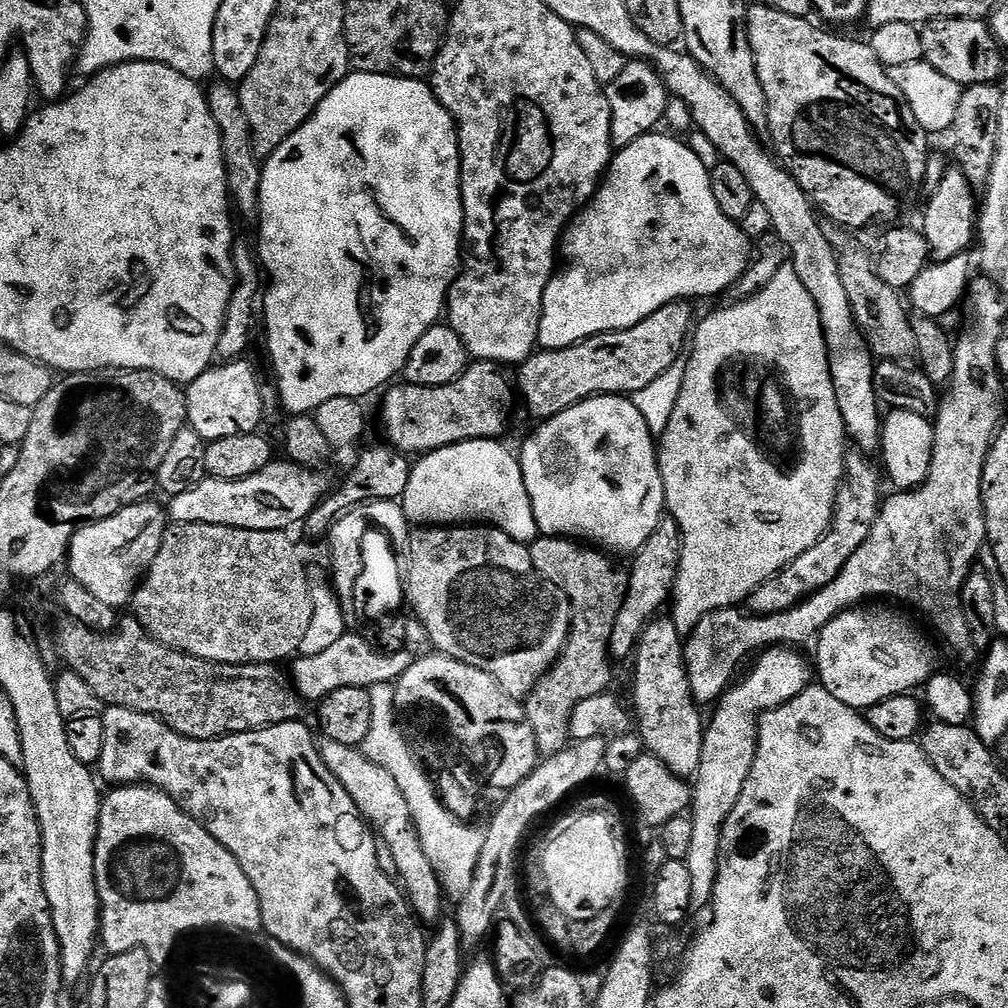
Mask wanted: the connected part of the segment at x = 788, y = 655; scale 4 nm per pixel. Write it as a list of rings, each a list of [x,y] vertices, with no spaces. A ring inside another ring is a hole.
[[[792,646],[765,648],[755,657],[756,665],[748,677],[739,684],[733,683],[711,709],[712,720],[707,721],[702,742],[702,762],[692,784],[690,815],[694,831],[690,841],[690,854],[684,861],[690,870],[690,883],[694,890],[692,907],[699,910],[709,903],[712,884],[716,881],[720,839],[726,818],[738,806],[742,790],[750,778],[750,770],[756,761],[756,743],[760,737],[760,717],[773,712],[778,706],[798,698],[814,680],[814,672]],[[760,656],[760,657],[759,657]]]

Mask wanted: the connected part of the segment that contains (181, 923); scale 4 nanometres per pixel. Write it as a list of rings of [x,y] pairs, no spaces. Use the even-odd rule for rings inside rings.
[[[143,783],[126,784],[116,786],[111,789],[112,793],[103,797],[100,805],[100,821],[98,822],[98,834],[96,835],[96,845],[94,846],[94,878],[96,879],[96,889],[100,899],[100,934],[98,937],[105,953],[117,956],[126,950],[141,948],[150,954],[153,965],[164,964],[173,955],[176,941],[186,932],[195,932],[205,928],[228,928],[242,930],[243,932],[260,932],[263,929],[262,906],[258,902],[258,894],[254,894],[254,886],[250,886],[250,878],[246,878],[246,870],[238,866],[238,858],[222,846],[204,829],[200,823],[192,816],[182,811],[179,806],[171,800],[164,792],[155,786],[145,786]]]

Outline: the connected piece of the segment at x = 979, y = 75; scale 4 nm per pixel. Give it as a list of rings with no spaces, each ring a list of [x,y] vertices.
[[[931,20],[923,25],[920,37],[924,63],[934,66],[938,74],[946,74],[950,82],[967,86],[995,84],[1001,79],[999,76],[1004,72],[1005,53],[984,20]]]

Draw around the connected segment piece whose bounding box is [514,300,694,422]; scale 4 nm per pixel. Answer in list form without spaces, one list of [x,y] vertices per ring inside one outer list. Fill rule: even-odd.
[[[674,300],[629,328],[588,336],[569,348],[533,352],[519,365],[516,380],[514,376],[519,399],[520,396],[524,399],[530,415],[543,422],[591,396],[631,397],[670,370],[673,362],[685,351],[694,324],[692,306],[683,300]]]

